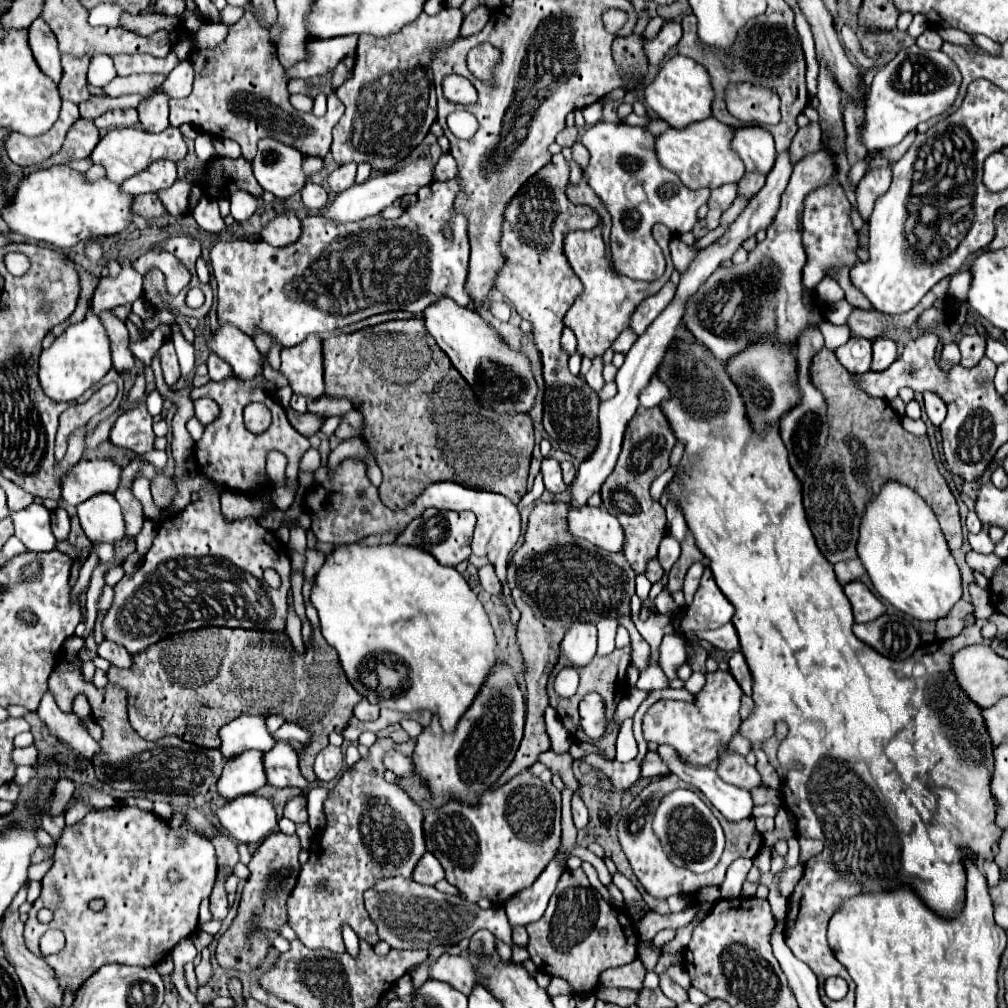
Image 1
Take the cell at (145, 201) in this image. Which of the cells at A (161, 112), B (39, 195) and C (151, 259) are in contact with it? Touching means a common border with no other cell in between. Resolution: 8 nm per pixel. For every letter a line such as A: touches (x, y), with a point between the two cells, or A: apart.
A: apart
B: touches (132, 204)
C: apart

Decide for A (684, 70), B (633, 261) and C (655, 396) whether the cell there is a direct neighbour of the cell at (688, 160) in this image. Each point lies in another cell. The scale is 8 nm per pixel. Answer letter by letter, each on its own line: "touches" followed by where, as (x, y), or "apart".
A: touches (691, 123)
B: touches (674, 173)
C: apart

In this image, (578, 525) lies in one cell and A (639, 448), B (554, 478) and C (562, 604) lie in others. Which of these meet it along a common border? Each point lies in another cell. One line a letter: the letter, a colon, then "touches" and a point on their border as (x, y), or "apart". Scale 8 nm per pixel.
A: touches (619, 523)
B: apart
C: touches (585, 538)

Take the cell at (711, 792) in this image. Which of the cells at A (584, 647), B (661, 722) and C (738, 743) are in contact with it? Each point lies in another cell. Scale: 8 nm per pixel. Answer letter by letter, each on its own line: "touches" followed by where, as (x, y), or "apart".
A: apart
B: touches (697, 766)
C: apart

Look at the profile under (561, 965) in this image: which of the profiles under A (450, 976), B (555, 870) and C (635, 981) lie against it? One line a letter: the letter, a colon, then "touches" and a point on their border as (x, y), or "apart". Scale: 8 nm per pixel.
A: apart
B: touches (549, 899)
C: touches (615, 967)

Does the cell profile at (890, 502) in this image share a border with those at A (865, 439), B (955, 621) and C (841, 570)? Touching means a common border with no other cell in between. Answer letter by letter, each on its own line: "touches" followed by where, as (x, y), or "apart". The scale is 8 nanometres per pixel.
A: touches (913, 491)
B: touches (948, 613)
C: touches (862, 563)

